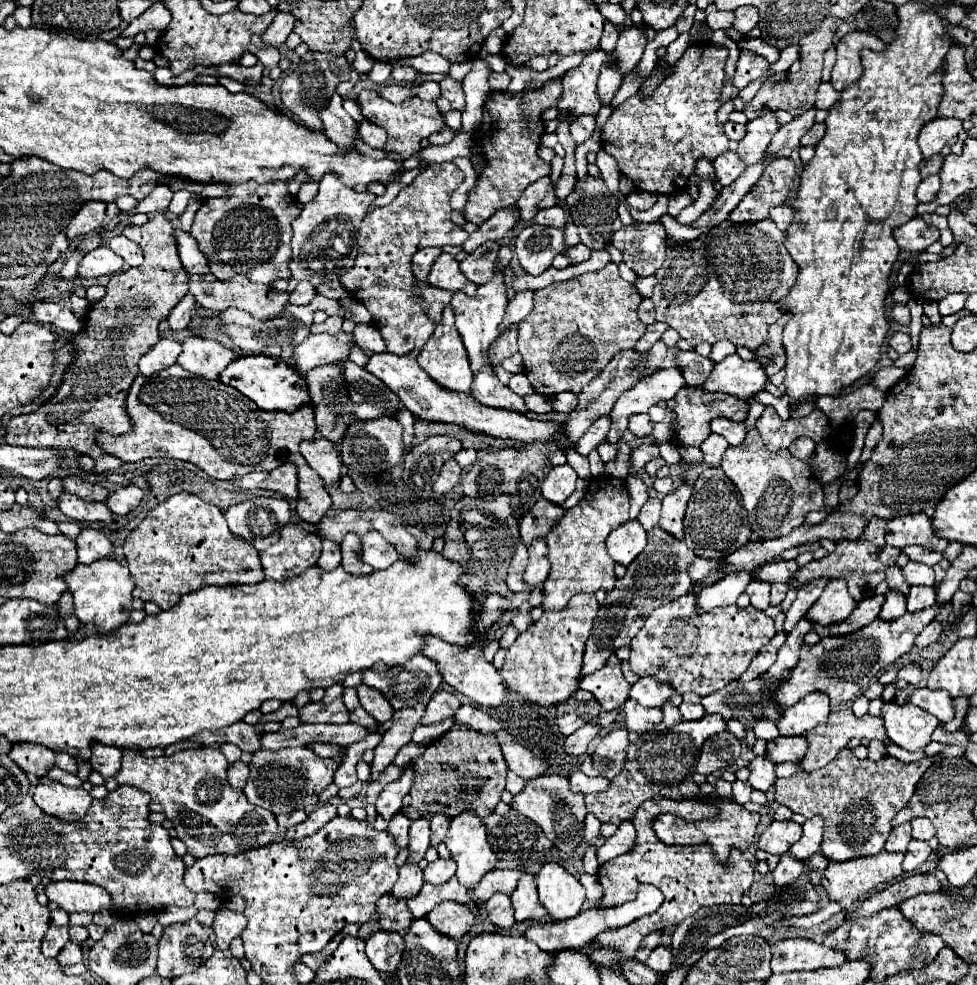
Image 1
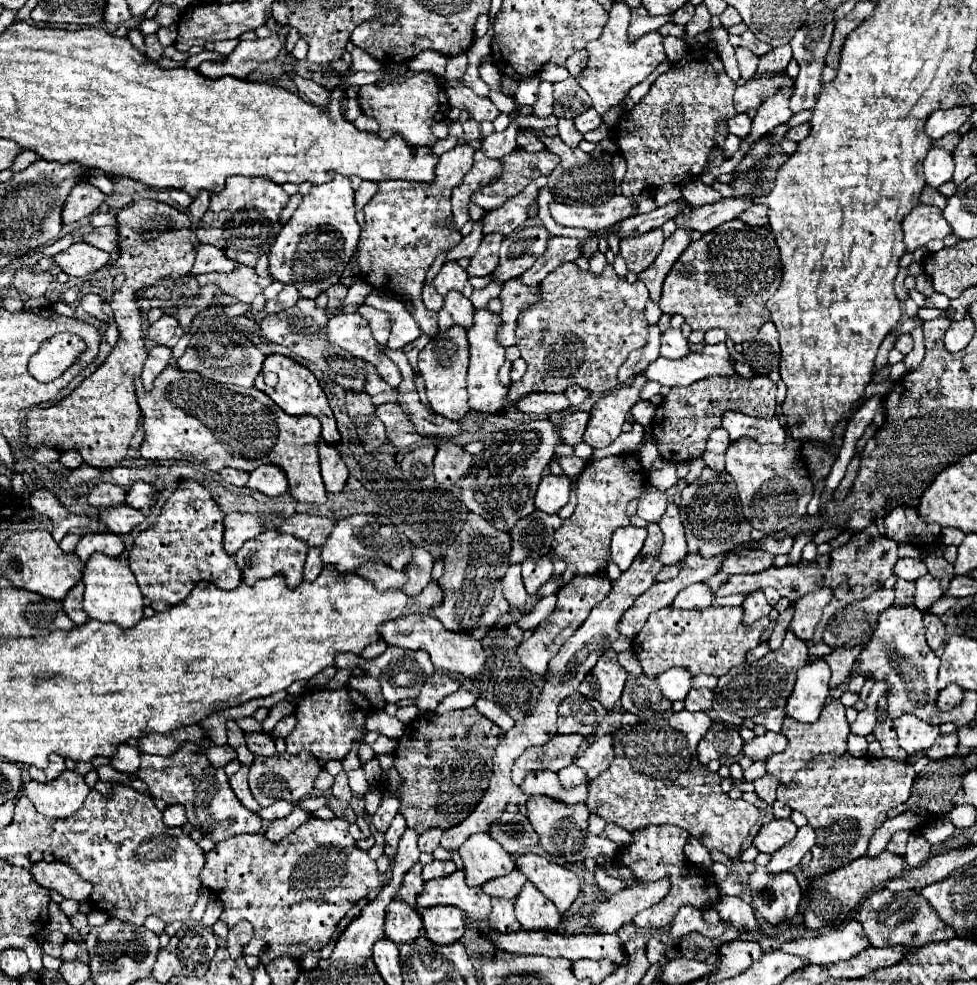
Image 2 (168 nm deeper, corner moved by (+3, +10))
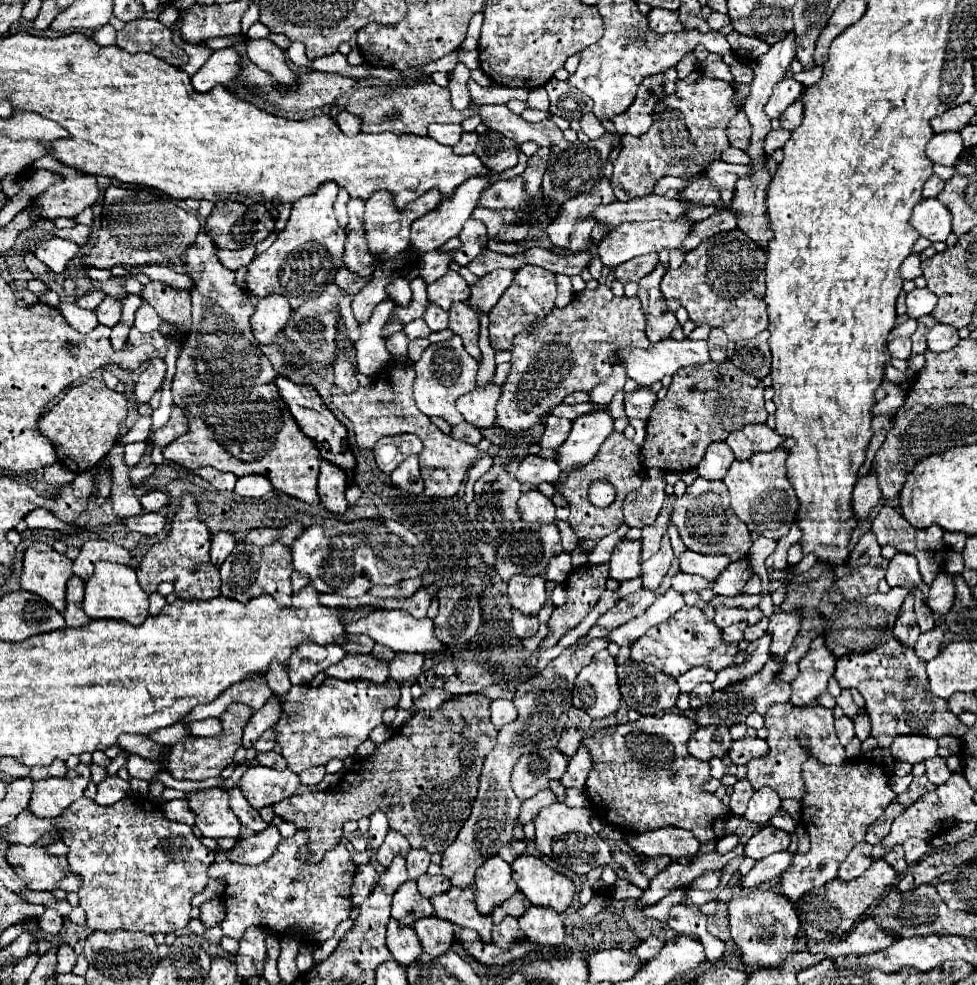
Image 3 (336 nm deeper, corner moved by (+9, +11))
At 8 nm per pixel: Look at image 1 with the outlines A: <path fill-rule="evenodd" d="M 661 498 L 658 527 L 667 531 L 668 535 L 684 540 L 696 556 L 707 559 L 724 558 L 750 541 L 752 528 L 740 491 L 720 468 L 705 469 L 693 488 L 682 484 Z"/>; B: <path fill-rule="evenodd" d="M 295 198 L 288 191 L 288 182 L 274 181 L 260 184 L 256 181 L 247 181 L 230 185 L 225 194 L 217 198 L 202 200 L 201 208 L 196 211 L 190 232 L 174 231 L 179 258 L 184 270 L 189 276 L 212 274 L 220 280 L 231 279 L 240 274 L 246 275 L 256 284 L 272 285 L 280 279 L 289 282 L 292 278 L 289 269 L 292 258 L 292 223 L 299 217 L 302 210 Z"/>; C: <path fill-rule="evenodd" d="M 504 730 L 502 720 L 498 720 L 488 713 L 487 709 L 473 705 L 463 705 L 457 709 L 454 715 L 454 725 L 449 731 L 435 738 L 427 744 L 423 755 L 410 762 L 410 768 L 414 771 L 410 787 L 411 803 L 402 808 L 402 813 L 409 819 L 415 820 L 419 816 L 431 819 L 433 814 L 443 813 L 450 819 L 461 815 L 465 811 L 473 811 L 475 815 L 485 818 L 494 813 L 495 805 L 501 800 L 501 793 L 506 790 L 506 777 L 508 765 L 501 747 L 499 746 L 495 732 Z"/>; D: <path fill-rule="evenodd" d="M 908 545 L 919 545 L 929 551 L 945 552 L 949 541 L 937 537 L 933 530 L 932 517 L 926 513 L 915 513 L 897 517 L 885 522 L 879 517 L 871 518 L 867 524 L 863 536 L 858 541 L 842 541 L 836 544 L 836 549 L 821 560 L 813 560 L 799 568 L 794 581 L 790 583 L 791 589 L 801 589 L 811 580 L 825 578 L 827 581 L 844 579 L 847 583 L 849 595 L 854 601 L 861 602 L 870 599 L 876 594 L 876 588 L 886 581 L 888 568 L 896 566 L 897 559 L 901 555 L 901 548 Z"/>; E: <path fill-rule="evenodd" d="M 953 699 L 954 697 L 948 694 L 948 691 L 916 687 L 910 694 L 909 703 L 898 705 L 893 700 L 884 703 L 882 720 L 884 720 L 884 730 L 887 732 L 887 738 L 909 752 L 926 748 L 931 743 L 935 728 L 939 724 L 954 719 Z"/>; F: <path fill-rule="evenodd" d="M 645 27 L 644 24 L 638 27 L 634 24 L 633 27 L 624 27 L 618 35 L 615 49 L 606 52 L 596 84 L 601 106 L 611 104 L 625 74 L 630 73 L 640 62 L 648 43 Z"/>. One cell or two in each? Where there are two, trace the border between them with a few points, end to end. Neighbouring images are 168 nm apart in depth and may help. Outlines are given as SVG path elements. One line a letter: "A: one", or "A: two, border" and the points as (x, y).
A: two, border (692, 488), (683, 515), (684, 539)
B: two, border (190, 232), (189, 234), (196, 242), (200, 252), (207, 259), (211, 273)
C: two, border (454, 723), (468, 725), (472, 729), (483, 733), (494, 734)
D: two, border (886, 522), (884, 539), (892, 546), (900, 549)
E: two, border (910, 701), (912, 704), (930, 712), (941, 723)
F: two, border (614, 50), (617, 56), (617, 68), (624, 74)

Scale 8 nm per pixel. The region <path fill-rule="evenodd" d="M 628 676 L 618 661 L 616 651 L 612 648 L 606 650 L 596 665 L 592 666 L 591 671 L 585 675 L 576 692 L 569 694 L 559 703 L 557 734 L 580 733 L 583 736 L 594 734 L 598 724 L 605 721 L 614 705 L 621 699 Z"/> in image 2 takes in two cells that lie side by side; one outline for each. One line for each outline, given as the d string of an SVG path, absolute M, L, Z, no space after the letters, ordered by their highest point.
M609 648L585 675L577 690L584 697L596 699L610 712L621 699L628 676L618 661L616 651Z
M578 690L559 703L557 734L594 734L598 724L605 721L609 711L596 699L584 697Z

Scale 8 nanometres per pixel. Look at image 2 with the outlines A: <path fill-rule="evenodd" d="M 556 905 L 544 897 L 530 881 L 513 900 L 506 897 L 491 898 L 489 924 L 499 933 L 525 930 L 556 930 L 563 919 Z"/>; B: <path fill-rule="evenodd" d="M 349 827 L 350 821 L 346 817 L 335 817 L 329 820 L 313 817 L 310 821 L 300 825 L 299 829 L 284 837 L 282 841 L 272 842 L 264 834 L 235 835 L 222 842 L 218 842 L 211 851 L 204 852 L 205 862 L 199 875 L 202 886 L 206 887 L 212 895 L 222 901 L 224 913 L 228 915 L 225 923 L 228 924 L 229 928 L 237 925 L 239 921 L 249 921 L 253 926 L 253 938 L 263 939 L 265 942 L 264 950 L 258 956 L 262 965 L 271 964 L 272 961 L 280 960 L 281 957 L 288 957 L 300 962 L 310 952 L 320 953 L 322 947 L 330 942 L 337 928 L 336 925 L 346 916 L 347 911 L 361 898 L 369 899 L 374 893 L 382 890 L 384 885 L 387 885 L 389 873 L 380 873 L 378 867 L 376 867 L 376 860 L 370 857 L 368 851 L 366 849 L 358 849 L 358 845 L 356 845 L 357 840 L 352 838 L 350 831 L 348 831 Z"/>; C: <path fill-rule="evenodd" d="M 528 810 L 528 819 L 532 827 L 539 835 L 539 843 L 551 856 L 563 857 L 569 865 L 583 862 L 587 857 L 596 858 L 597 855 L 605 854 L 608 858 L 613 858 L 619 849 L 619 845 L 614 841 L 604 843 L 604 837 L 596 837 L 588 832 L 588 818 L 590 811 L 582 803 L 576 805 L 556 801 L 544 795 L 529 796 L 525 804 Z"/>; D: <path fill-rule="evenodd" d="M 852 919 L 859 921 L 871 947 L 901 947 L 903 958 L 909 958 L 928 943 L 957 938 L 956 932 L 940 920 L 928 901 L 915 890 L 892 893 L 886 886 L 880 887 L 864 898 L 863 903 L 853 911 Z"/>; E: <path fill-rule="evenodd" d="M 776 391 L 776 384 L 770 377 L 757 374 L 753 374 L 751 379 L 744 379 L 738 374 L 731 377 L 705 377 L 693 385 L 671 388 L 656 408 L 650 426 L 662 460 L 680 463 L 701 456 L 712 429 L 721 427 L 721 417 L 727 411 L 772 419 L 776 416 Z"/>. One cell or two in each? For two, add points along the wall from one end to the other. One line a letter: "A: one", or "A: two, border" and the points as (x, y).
A: two, border (513, 900), (514, 914), (521, 927)
B: one
C: one
D: one
E: one

